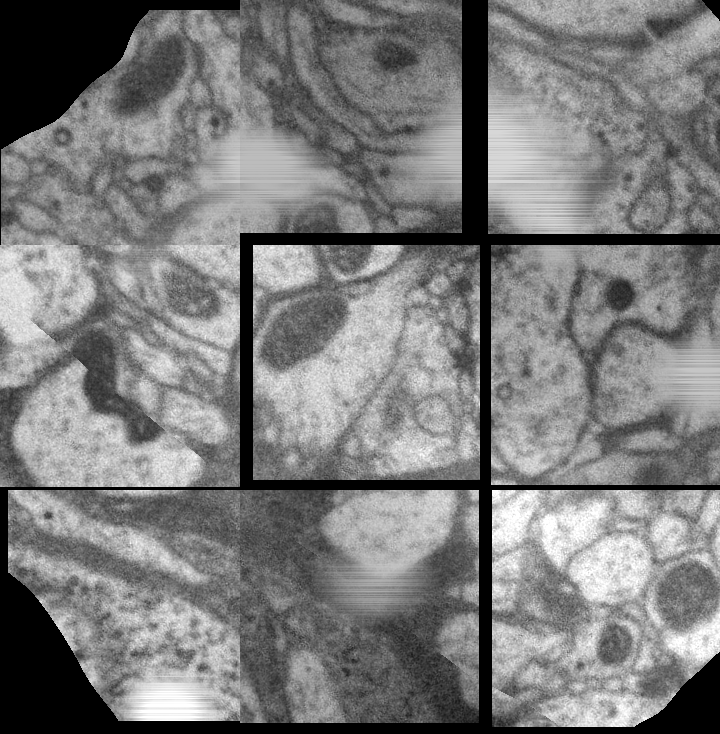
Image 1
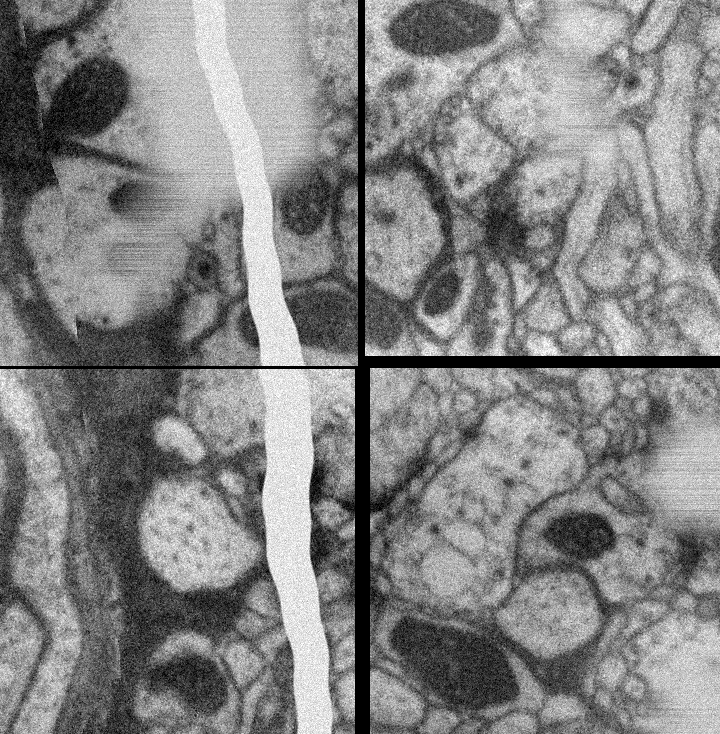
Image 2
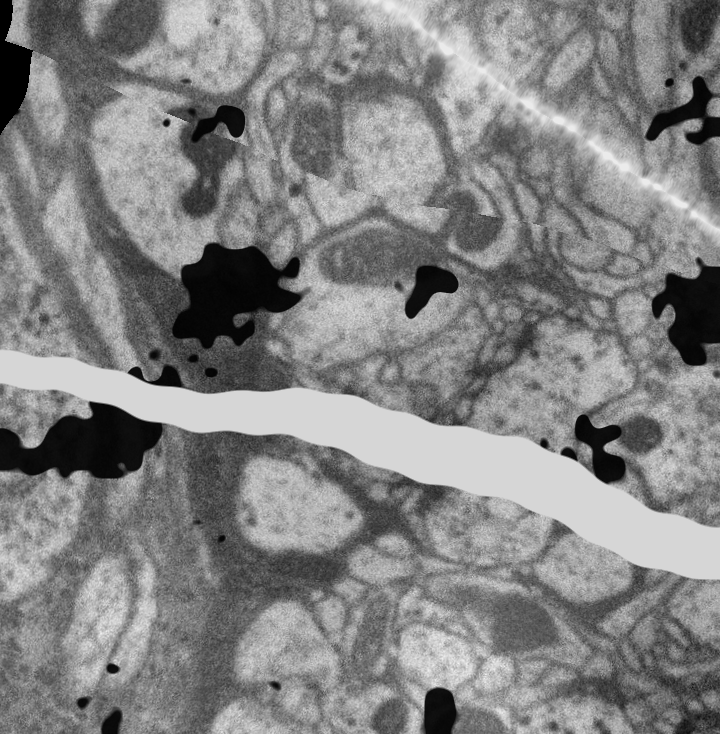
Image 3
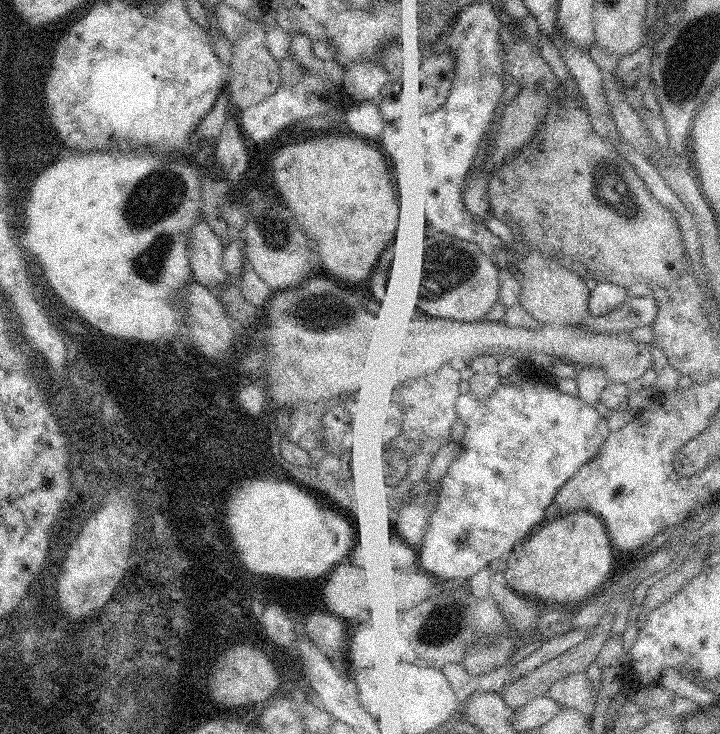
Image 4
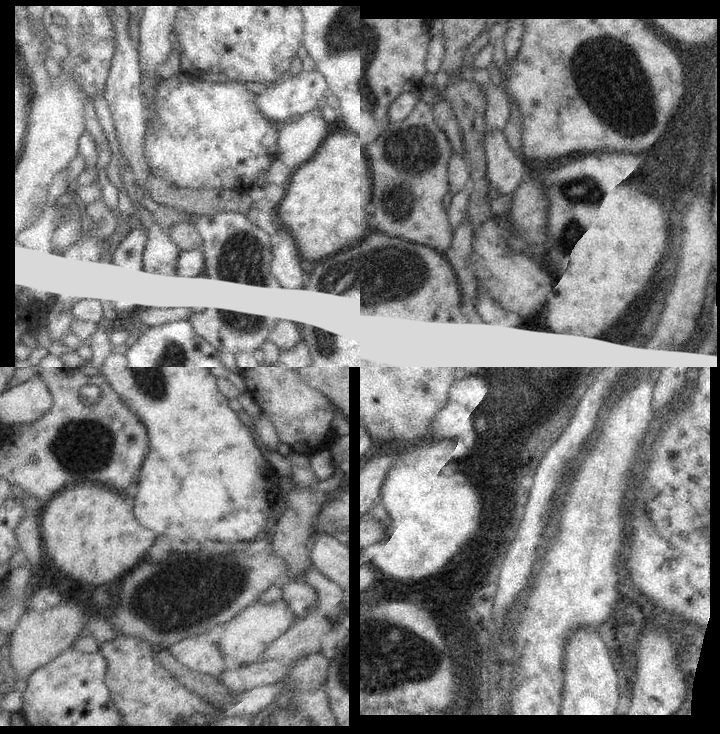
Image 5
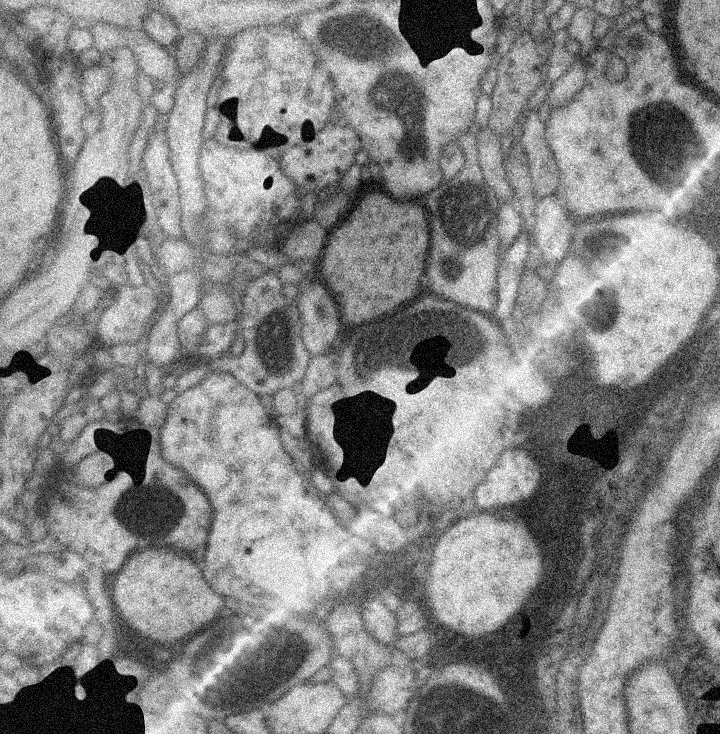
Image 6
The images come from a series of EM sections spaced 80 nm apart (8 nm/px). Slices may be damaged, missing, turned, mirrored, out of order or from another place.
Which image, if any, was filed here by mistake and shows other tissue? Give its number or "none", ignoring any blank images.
none

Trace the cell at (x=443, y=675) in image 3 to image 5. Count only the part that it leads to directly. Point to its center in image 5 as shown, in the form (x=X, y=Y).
(x=246, y=638)

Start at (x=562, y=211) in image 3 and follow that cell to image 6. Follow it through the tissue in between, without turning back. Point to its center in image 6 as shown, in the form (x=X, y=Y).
(x=217, y=307)

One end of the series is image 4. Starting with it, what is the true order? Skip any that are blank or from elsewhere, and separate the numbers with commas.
4, 1, 3, 2, 6, 5

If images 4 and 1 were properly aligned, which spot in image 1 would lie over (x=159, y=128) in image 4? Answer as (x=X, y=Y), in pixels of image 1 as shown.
(x=52, y=300)

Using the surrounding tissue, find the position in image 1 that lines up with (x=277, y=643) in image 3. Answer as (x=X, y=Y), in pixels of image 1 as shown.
(x=464, y=656)

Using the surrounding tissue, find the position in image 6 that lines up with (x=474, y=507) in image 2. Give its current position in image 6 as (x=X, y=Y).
(x=251, y=495)

